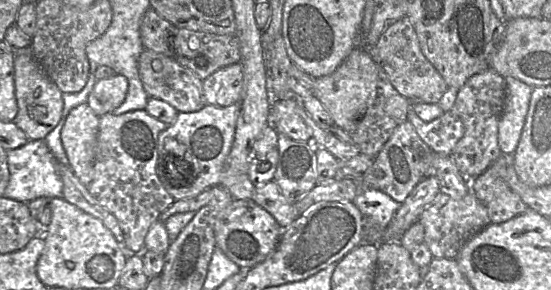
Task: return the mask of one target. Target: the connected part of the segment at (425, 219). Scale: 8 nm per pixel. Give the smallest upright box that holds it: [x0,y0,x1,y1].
[418,181,490,259]

